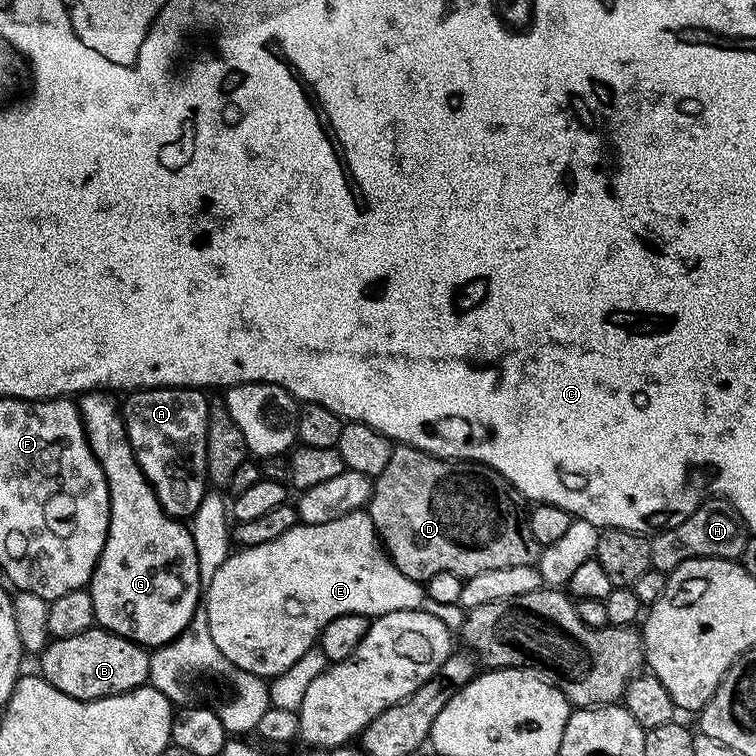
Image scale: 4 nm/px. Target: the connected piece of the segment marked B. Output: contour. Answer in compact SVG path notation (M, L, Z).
M93 626L82 634L74 634L74 638L53 639L47 644L38 656L38 672L46 682L50 682L50 686L62 690L62 694L70 694L70 698L97 700L145 687L149 683L149 653L149 649L141 644Z

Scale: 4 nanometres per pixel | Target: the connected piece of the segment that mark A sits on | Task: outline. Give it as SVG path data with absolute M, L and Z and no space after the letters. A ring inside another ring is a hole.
M138 388L122 400L124 425L130 446L142 474L156 491L158 502L168 516L191 518L198 510L204 493L210 488L206 470L206 430L208 429L209 397L199 388Z

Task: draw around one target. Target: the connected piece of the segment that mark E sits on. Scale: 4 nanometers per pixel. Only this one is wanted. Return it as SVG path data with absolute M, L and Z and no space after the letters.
M364 510L334 518L334 522L297 522L286 534L274 538L274 542L233 551L219 566L210 588L202 596L215 645L235 669L263 678L290 670L306 650L317 647L326 622L334 622L334 618L342 614L375 618L398 610L419 609L425 599L421 581L406 578L406 574L394 566L380 543L374 522Z

